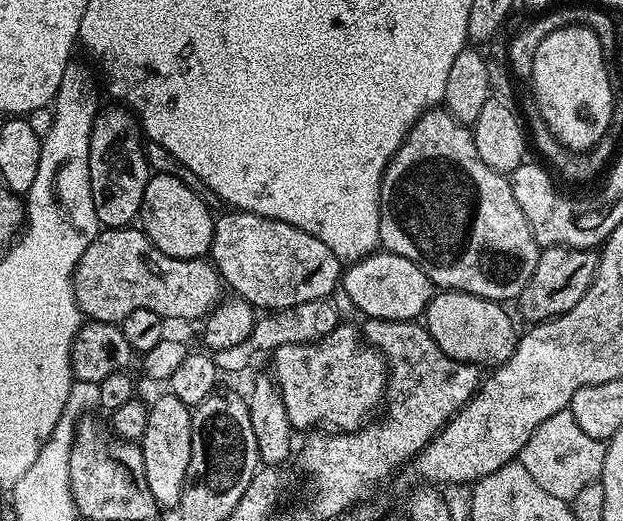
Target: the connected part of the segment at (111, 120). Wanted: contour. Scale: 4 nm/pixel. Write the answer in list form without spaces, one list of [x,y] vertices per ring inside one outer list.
[[[125,107],[103,108],[94,119],[90,136],[90,182],[92,203],[96,207],[99,226],[107,229],[125,229],[142,212],[144,187],[148,187],[152,168],[142,150],[144,134],[138,118]]]

